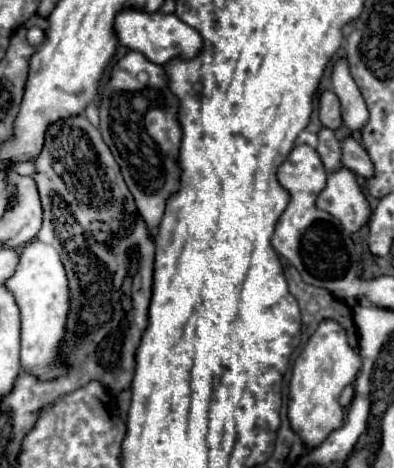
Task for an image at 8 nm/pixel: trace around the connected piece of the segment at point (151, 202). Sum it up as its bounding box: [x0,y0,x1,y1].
[100,49,182,231]

